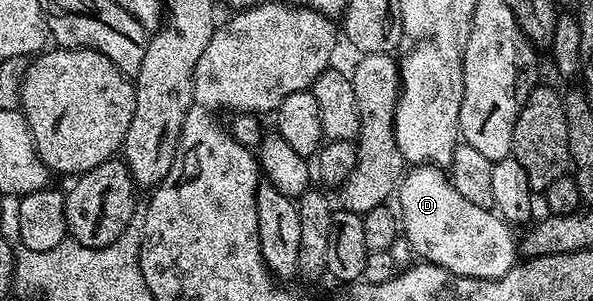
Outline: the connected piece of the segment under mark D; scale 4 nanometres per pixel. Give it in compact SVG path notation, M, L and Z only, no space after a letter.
M416 165L404 172L398 186L397 216L401 233L416 258L445 267L453 277L476 277L496 281L517 263L517 237L498 213L469 203L451 185L450 176L433 165Z

